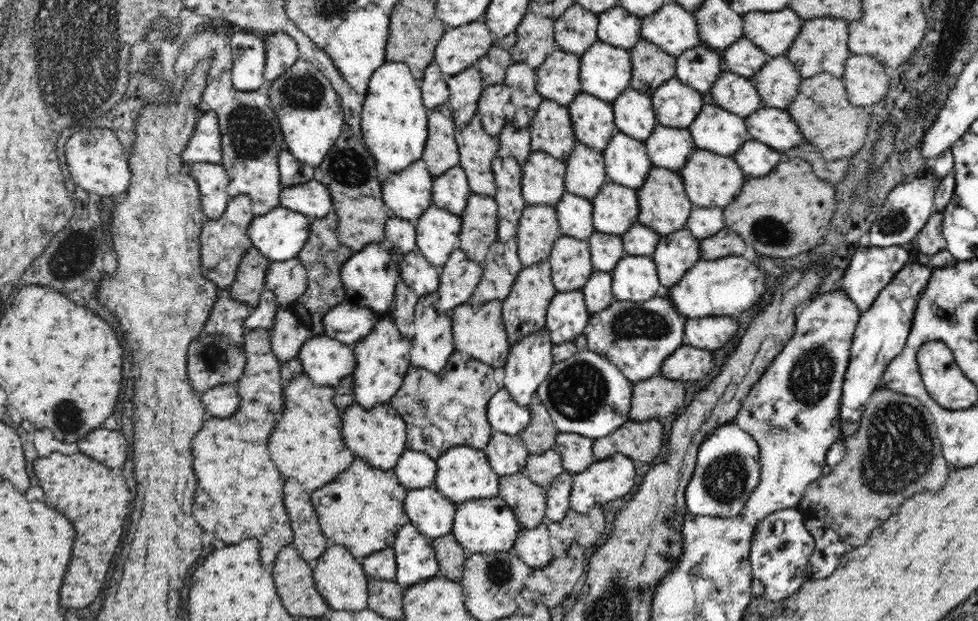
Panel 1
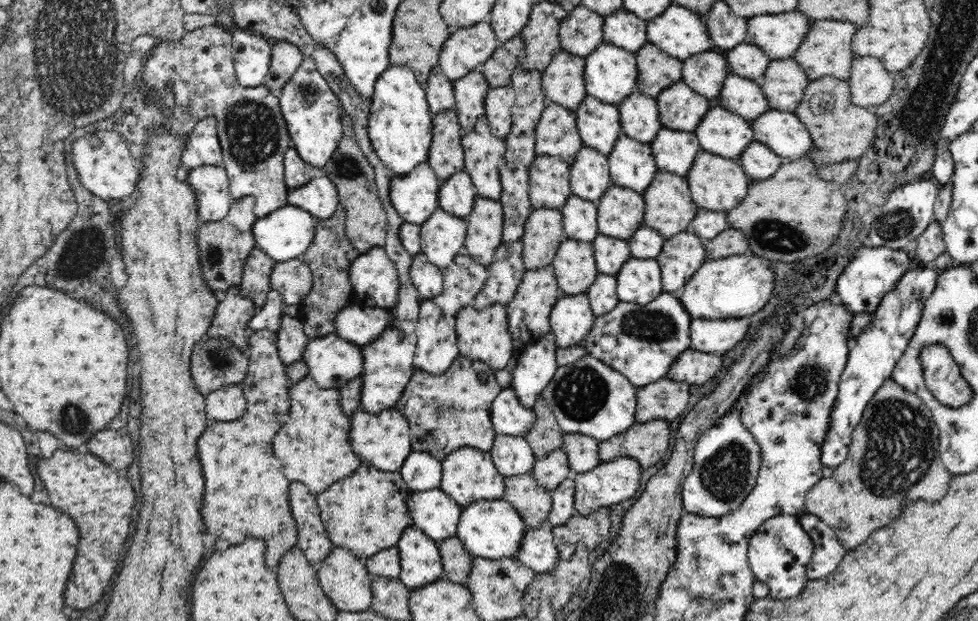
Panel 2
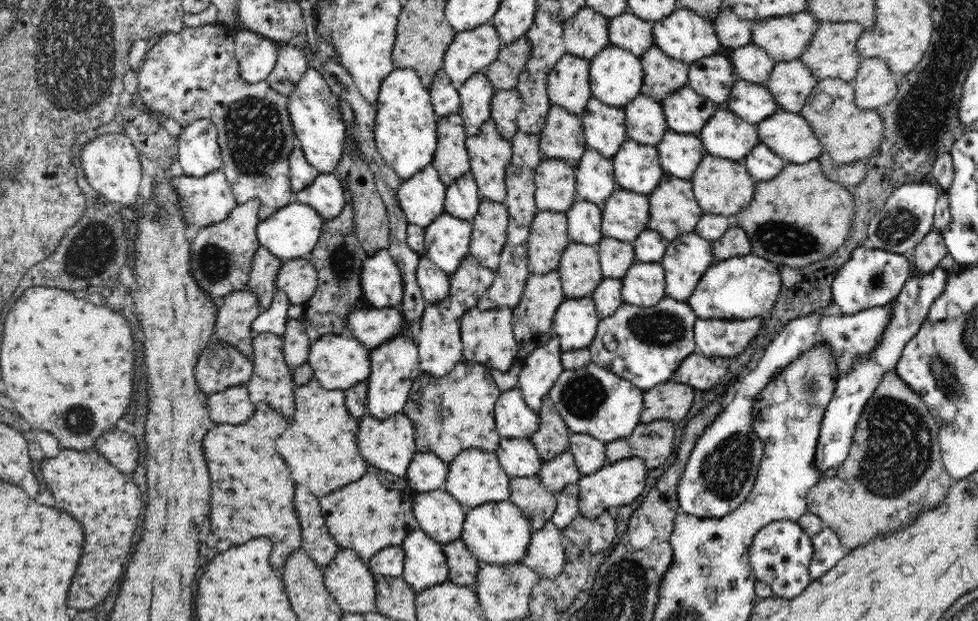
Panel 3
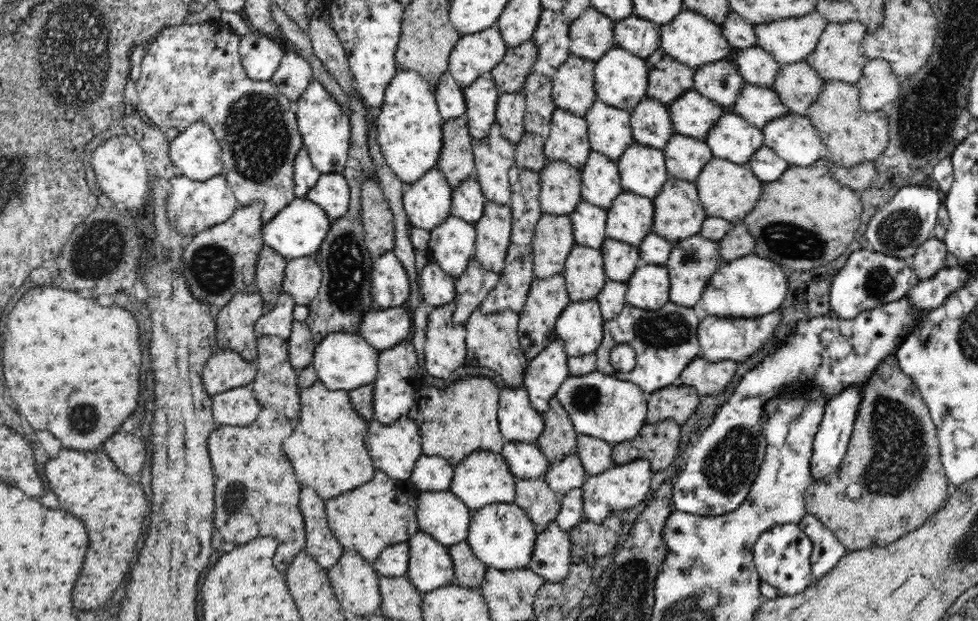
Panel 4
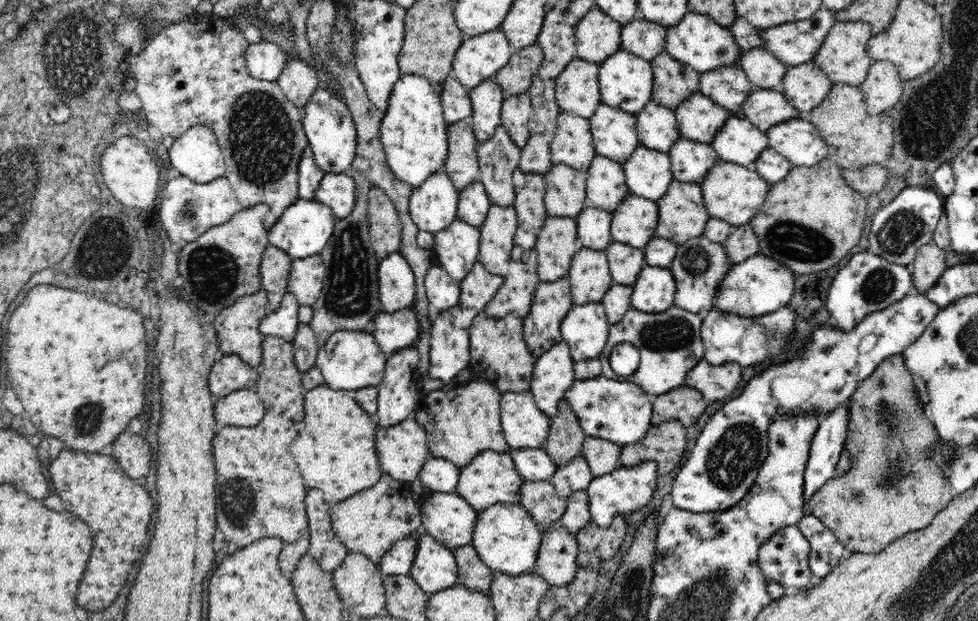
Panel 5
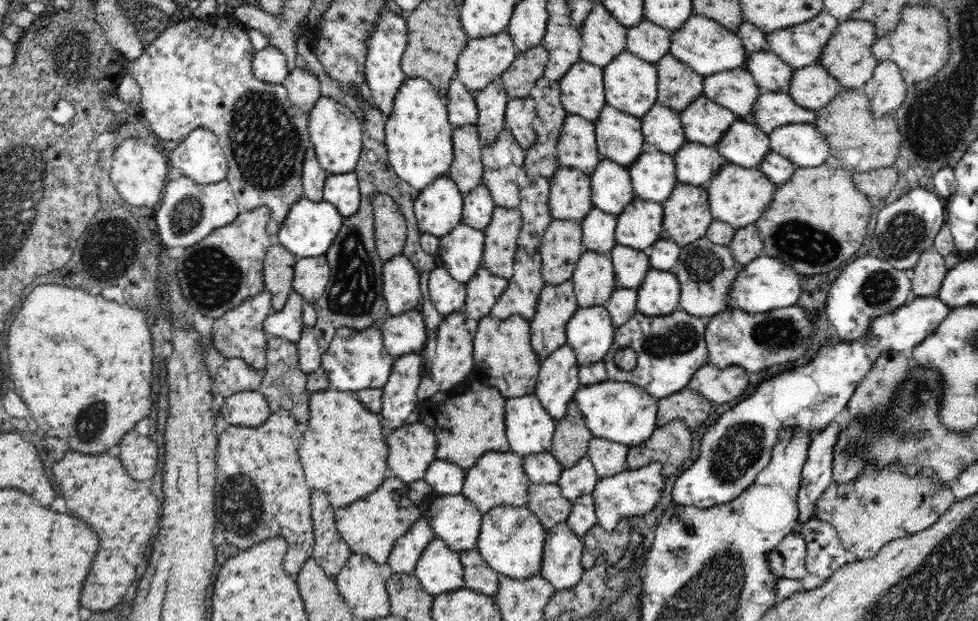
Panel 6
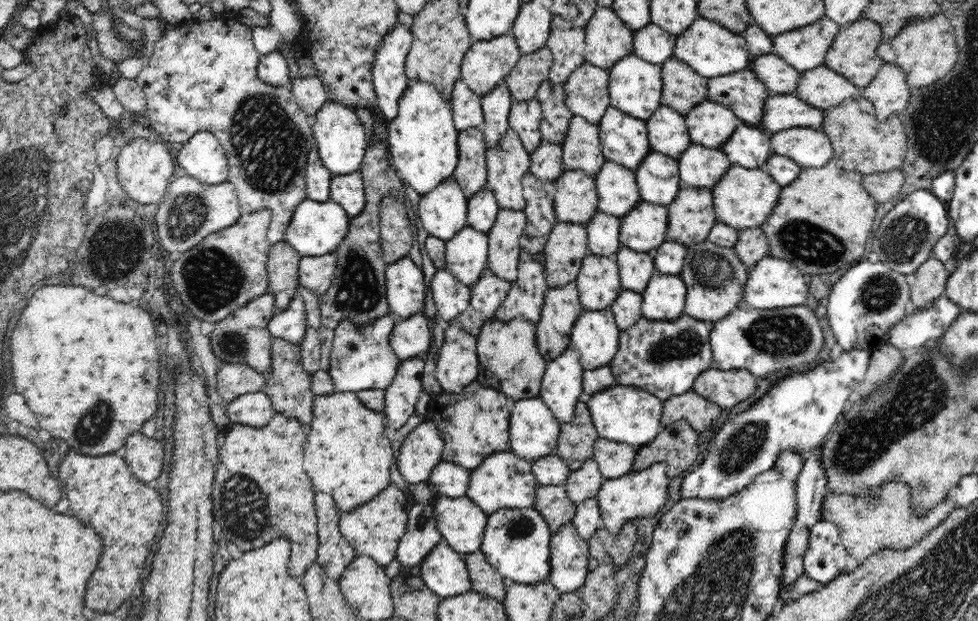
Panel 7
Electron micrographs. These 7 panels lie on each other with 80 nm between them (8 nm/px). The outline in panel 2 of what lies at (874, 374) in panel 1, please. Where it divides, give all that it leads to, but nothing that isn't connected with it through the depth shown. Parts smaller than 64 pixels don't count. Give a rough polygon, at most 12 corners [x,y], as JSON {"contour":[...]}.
{"contour":[[910,269],[850,347],[821,447],[846,461],[868,401],[892,376],[941,270]]}

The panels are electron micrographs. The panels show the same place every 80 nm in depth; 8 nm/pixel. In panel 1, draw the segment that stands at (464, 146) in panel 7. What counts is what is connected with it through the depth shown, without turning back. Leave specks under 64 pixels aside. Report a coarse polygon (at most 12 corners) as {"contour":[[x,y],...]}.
{"contour":[[453,111],[428,115],[421,159],[434,177],[460,164]]}

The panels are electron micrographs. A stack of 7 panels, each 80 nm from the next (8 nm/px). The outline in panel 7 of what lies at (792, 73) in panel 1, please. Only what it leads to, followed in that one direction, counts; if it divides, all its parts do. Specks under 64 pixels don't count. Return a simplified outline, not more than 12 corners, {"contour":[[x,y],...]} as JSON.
{"contour":[[825,64],[801,73],[796,95],[824,110],[863,91]]}

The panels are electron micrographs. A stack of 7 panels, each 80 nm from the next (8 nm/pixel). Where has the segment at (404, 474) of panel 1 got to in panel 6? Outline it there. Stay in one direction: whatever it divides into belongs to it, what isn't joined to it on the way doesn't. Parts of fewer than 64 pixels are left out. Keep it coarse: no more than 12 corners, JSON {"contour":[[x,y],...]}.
{"contour":[[436,460],[423,479],[437,496],[462,494],[465,471]]}

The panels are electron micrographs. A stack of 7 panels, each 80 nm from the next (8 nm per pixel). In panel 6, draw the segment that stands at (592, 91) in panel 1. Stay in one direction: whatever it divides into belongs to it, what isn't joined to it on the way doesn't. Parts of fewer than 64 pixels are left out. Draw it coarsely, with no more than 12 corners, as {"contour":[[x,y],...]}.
{"contour":[[621,52],[603,68],[607,104],[642,118],[657,103],[654,63]]}

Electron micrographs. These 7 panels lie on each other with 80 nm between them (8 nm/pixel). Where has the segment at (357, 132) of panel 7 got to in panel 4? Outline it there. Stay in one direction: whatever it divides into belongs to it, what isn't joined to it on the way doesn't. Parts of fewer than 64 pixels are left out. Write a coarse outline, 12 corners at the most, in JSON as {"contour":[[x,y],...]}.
{"contour":[[320,82],[294,103],[321,174],[343,174],[349,115]]}

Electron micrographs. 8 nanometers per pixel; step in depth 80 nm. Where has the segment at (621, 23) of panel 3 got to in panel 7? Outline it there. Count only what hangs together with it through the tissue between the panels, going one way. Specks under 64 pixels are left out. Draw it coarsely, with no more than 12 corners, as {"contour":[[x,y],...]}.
{"contour":[[653,23],[634,32],[633,53],[656,65],[676,35]]}

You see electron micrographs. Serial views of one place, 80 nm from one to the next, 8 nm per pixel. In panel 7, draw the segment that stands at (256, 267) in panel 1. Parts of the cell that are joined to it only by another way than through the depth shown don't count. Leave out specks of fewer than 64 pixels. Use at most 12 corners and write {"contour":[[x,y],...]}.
{"contour":[[285,240],[267,258],[275,308],[297,293],[301,254]]}

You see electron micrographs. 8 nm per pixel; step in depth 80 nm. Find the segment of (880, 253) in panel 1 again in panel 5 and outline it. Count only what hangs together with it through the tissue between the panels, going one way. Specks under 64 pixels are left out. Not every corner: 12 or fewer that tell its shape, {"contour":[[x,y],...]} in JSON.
{"contour":[[855,254],[828,292],[831,323],[850,332],[914,293],[906,267]]}

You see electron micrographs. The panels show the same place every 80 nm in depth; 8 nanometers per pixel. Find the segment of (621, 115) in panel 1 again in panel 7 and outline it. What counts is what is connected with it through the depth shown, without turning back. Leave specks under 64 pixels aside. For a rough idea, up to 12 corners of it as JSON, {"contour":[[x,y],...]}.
{"contour":[[660,105],[650,150],[679,159],[693,143],[685,115]]}

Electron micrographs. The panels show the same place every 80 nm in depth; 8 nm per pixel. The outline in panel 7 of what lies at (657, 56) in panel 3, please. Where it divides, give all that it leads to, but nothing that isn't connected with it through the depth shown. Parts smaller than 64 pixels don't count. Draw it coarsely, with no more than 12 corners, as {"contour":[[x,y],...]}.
{"contour":[[669,58],[661,104],[680,114],[708,101],[708,79]]}

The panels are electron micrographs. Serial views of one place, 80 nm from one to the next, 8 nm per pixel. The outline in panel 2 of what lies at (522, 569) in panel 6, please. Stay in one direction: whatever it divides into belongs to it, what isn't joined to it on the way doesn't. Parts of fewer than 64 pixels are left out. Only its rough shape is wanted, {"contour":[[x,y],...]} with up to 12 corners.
{"contour":[[507,500],[464,508],[457,537],[473,556],[516,556],[528,526]]}

